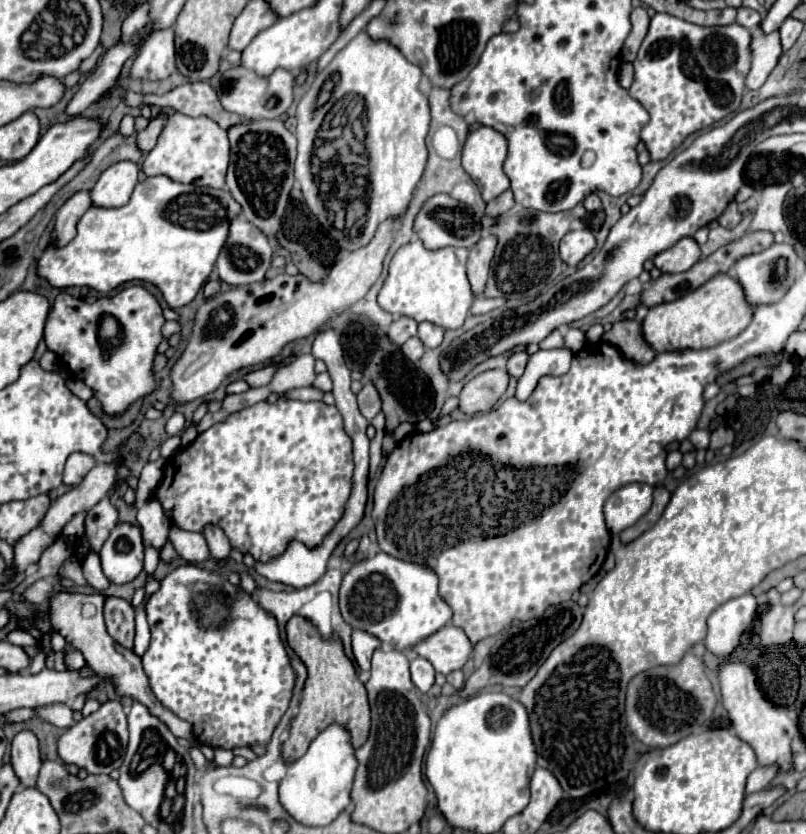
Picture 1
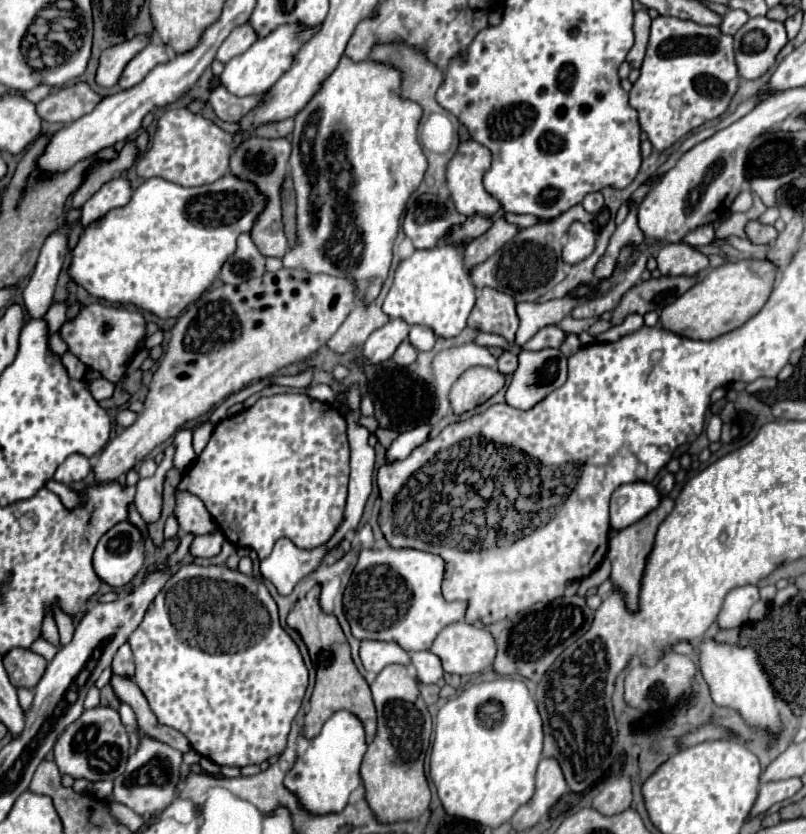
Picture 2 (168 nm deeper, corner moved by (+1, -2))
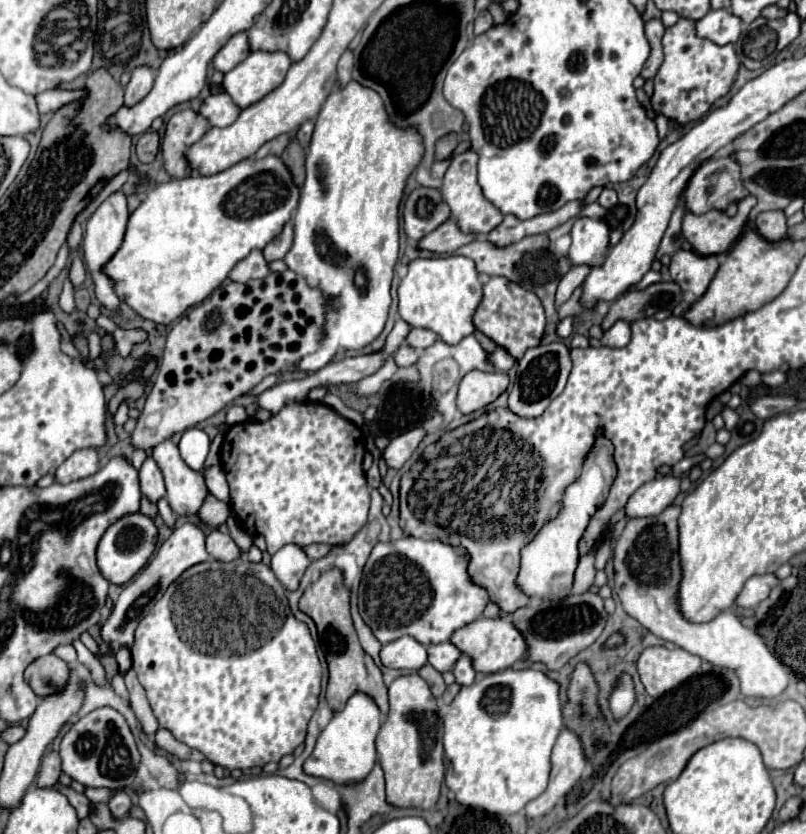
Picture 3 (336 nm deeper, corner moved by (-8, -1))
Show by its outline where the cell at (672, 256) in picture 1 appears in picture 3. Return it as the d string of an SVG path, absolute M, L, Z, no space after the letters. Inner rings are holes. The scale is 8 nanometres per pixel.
M677 251L671 257L669 273L675 283L681 285L683 291L691 291L695 297L701 297L707 291L713 275L719 269L717 255L699 255L695 251Z

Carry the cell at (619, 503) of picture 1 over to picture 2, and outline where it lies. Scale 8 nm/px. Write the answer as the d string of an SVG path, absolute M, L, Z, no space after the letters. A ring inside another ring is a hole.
M632 482L620 486L612 494L610 502L610 526L612 530L622 530L638 518L644 518L650 510L656 510L660 506L660 492L654 484L648 482Z

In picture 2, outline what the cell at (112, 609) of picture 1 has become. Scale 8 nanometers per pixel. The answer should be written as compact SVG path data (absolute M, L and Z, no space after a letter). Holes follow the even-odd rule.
M124 644L124 646L118 650L118 654L114 656L112 670L114 670L114 674L118 674L118 676L134 678L134 656L132 656L132 650L130 650L128 644Z

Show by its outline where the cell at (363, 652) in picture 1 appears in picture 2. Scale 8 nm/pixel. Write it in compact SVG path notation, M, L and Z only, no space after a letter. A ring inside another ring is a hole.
M366 640L360 646L360 658L368 672L380 672L390 664L410 664L410 656L396 642L374 642Z

